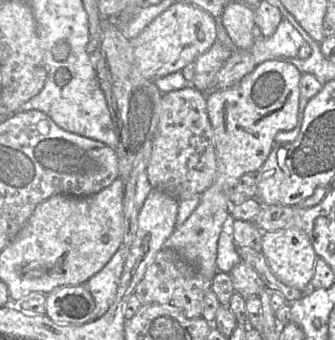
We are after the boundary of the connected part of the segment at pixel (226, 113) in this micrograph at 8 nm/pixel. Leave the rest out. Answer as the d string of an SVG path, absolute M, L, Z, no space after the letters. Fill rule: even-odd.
M267 60L256 65L237 85L205 93L214 138L216 175L213 183L201 194L198 206L188 219L174 230L165 246L175 250L208 280L213 279L219 272L216 263L218 240L224 222L231 216L231 190L244 174L255 174L261 168L275 144L274 138L278 132L290 131L297 125L301 76L302 73L285 60Z

